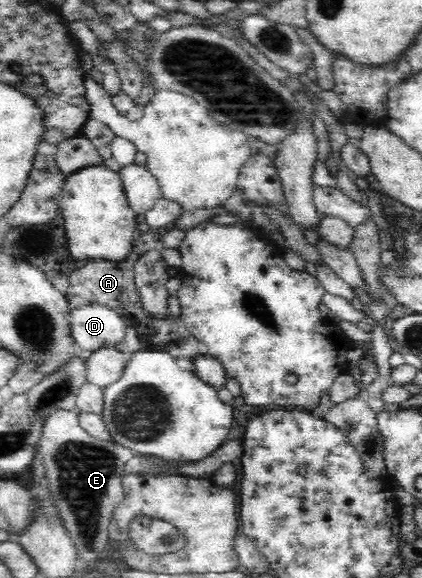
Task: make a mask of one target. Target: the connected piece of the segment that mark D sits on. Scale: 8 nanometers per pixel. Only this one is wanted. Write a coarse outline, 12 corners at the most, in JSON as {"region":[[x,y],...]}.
{"region":[[102,304],[73,309],[69,322],[86,354],[126,337],[122,316]]}

